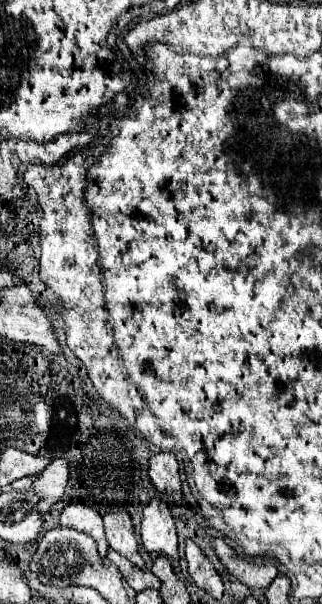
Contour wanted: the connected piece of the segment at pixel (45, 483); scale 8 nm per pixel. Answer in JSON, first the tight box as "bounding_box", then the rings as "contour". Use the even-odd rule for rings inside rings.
{"bounding_box":[32,458,68,514],"contour":[[[64,458],[52,460],[42,472],[32,476],[32,492],[40,498],[38,510],[44,514],[48,512],[56,502],[60,502],[66,482],[68,482],[68,464]]]}

